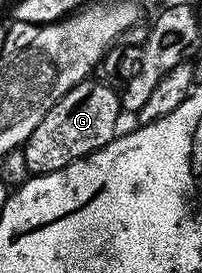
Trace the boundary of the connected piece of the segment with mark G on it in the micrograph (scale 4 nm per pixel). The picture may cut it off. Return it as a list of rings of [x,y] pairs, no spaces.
[[[89,79],[75,85],[69,93],[62,95],[62,99],[58,103],[54,103],[54,107],[50,107],[50,111],[42,119],[42,123],[38,123],[34,134],[34,142],[36,141],[34,169],[36,173],[58,171],[70,164],[71,161],[76,161],[79,157],[85,157],[87,153],[101,149],[103,145],[110,143],[113,137],[117,136],[116,124],[119,123],[120,117],[122,118],[119,92],[115,88],[112,90],[106,82],[96,80]]]

